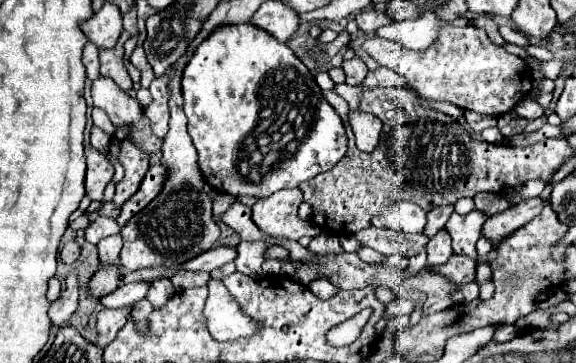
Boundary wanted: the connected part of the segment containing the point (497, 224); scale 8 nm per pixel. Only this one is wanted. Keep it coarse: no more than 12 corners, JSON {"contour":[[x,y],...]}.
{"contour":[[540,196],[490,216],[482,234],[492,244],[542,212]]}

